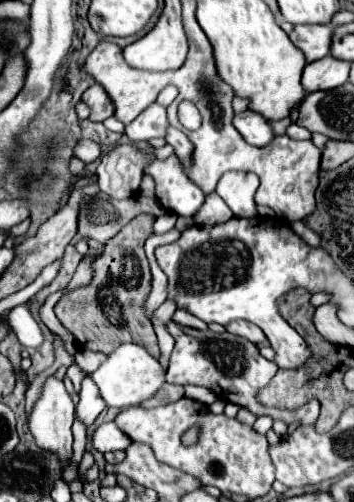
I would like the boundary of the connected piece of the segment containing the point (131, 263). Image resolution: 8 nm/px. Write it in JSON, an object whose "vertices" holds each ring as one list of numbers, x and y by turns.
{"vertices":[[139,215,139,219,133,219,129,227,105,245,103,255,93,263,91,283,65,293,55,305,55,315,75,335,81,349,85,347,109,355,117,345,129,341,143,345,149,355,159,359,157,335,143,313,145,299,151,291,151,271,143,245,153,233,153,221,153,215]]}

